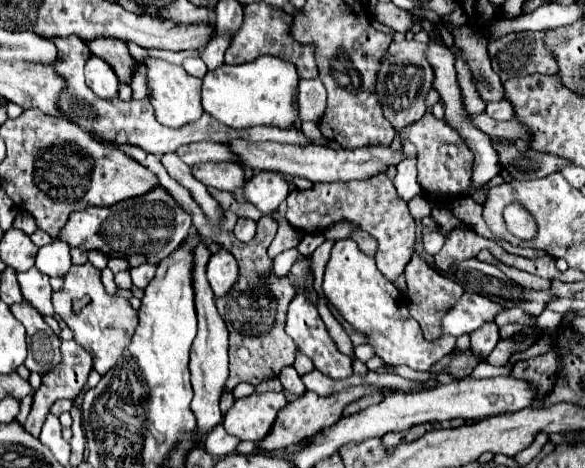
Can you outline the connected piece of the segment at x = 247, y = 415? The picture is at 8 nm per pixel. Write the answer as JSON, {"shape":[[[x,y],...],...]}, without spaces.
{"shape":[[[253,393],[233,403],[223,419],[223,427],[241,441],[259,443],[271,431],[277,413],[285,405],[285,393]]]}

